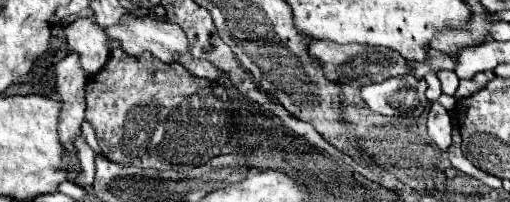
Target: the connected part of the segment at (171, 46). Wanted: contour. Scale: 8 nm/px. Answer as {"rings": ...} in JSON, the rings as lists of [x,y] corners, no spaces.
{"rings":[[[126,16],[120,24],[106,28],[110,38],[122,42],[122,50],[140,56],[150,52],[164,64],[174,64],[176,54],[188,54],[188,36],[180,26],[150,16]]]}

